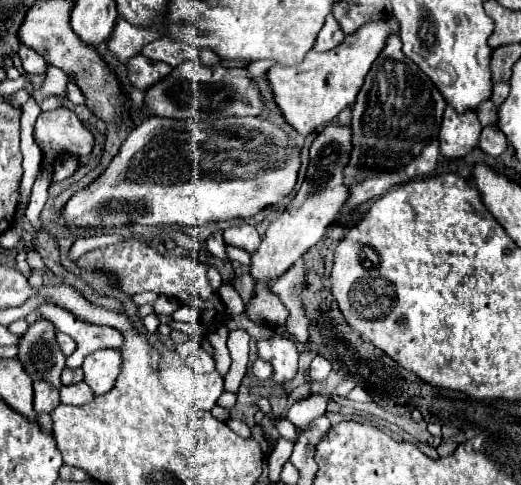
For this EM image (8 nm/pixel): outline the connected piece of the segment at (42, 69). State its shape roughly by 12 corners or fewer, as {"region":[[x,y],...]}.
{"region":[[20,47],[22,67],[30,75],[46,75],[48,63],[30,47]]}

